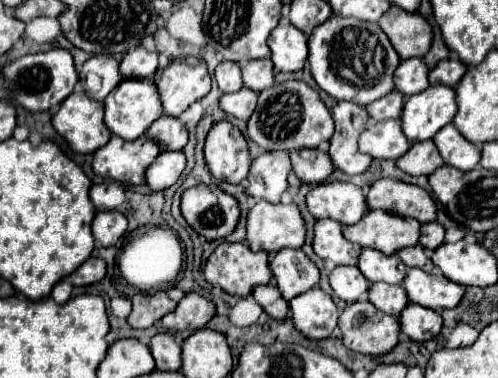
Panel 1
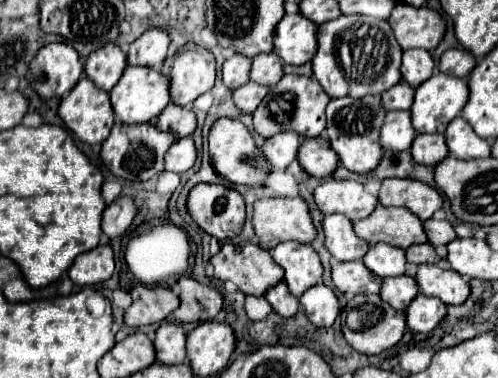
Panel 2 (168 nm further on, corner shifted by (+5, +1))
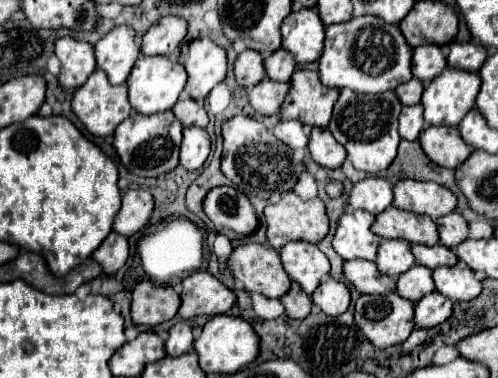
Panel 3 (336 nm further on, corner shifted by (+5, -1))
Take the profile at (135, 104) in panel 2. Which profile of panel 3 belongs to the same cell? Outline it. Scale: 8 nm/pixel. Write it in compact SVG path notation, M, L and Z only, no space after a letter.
M164 55L140 57L136 65L132 67L130 77L126 79L128 95L130 95L130 103L134 111L142 115L152 115L152 113L162 113L162 111L172 109L186 85L186 79L188 79L186 69L182 67L182 63L178 63L172 57L164 57Z

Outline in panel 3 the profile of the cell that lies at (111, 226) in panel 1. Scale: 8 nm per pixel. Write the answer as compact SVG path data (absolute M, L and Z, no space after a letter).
M138 189L138 191L126 191L122 199L122 207L114 219L114 231L126 233L126 237L134 235L138 229L142 229L154 209L154 199L150 191Z

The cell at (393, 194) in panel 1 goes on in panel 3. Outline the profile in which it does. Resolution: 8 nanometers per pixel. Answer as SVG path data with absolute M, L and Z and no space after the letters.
M402 179L394 185L394 205L412 211L412 213L426 213L432 219L438 219L446 213L456 209L456 195L434 181L414 181Z

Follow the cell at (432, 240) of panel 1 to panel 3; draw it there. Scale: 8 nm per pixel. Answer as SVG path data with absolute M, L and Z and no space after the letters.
M448 213L440 219L436 219L438 231L440 231L440 243L448 247L460 245L464 239L468 239L468 223L460 213Z

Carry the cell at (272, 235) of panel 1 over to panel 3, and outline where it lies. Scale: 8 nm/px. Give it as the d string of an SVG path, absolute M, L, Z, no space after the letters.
M286 193L284 199L280 199L278 205L268 205L264 209L266 221L268 221L268 243L278 251L288 241L308 241L308 243L320 243L330 229L330 219L326 215L324 203L316 197L310 201L302 201L294 193Z

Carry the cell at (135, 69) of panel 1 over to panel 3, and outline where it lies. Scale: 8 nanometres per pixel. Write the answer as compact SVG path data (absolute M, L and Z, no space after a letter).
M162 17L142 39L144 55L170 55L186 37L188 23L182 17Z

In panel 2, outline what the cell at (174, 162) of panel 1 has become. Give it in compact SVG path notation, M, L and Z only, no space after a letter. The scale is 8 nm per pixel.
M182 137L168 149L168 155L164 155L164 171L184 173L194 165L194 161L196 161L194 141L190 137Z

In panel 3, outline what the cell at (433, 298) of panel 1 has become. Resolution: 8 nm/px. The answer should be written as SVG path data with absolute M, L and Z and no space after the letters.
M440 267L434 269L436 291L454 301L472 301L482 293L482 283L468 267Z

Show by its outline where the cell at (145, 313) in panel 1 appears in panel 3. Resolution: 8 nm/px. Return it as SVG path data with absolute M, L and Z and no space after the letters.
M140 281L132 291L132 319L136 325L154 327L178 313L180 295L172 287L156 287L152 283Z

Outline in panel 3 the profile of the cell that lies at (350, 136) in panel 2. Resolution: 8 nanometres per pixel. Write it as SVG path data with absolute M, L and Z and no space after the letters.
M342 89L340 99L334 105L334 113L330 119L328 129L342 143L348 151L348 159L354 163L356 169L376 175L384 171L396 157L396 149L400 143L398 135L398 115L402 105L394 91L384 91L376 95L352 93L352 89Z

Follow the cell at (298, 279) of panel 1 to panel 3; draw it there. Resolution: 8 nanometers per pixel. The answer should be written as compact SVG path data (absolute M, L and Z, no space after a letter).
M302 241L286 243L280 249L280 257L290 279L300 283L300 287L308 295L316 291L322 277L330 271L328 257L312 243L302 243Z

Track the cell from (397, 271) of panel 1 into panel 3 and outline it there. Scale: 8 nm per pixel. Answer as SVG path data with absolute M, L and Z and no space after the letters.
M400 239L382 241L382 245L378 249L378 259L376 259L380 273L402 275L414 263L416 263L416 257L412 255L408 241L400 241Z

